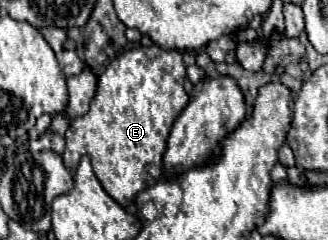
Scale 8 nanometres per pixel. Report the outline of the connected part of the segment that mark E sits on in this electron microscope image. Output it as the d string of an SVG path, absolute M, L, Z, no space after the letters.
M156 44L149 47L137 45L132 49L129 49L129 51L121 53L119 57L115 57L115 59L111 61L111 65L103 71L103 75L99 75L99 79L97 79L97 93L95 93L95 97L93 97L93 101L91 101L91 109L89 109L83 117L77 117L77 119L70 124L69 129L65 133L65 149L63 152L63 163L65 163L65 167L71 169L71 171L77 169L77 165L79 165L79 157L87 155L87 157L91 159L93 171L95 171L97 179L101 181L103 189L105 189L105 191L107 191L107 193L109 193L119 205L123 205L123 207L131 205L131 203L135 201L135 197L137 197L139 191L143 191L143 189L155 185L155 181L159 181L159 179L163 177L163 161L161 161L161 159L163 159L163 153L165 153L165 143L167 143L167 137L169 137L171 125L173 125L173 121L177 119L177 115L183 111L183 107L189 103L189 95L187 95L187 91L185 91L185 81L183 81L183 79L185 79L185 65L183 65L181 53L175 51L175 49L163 51L163 49L159 49L159 46Z

